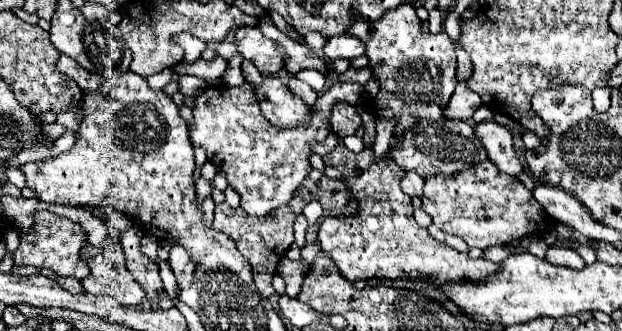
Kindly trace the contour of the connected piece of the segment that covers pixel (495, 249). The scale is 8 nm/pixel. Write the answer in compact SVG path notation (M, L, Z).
M492 246L492 248L486 250L486 258L492 260L492 262L496 262L496 264L502 264L508 256L510 256L508 246Z

